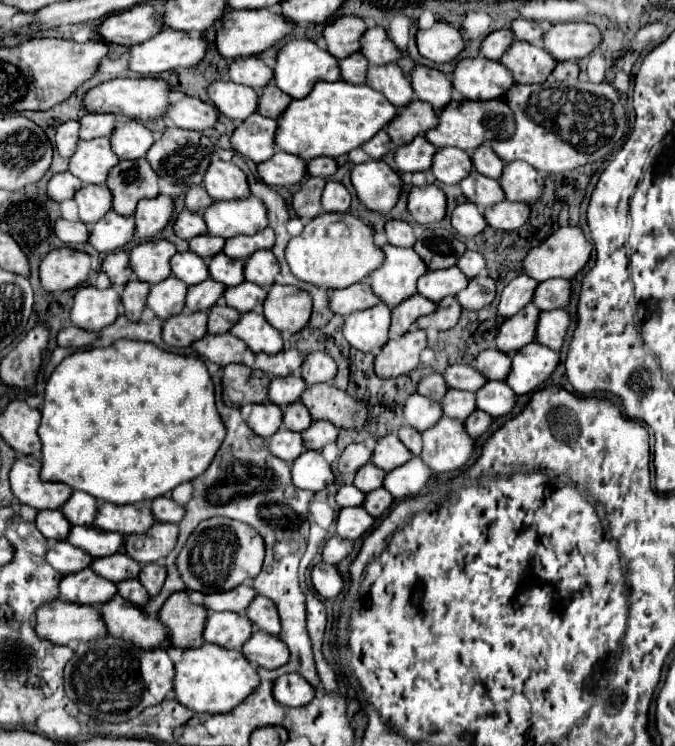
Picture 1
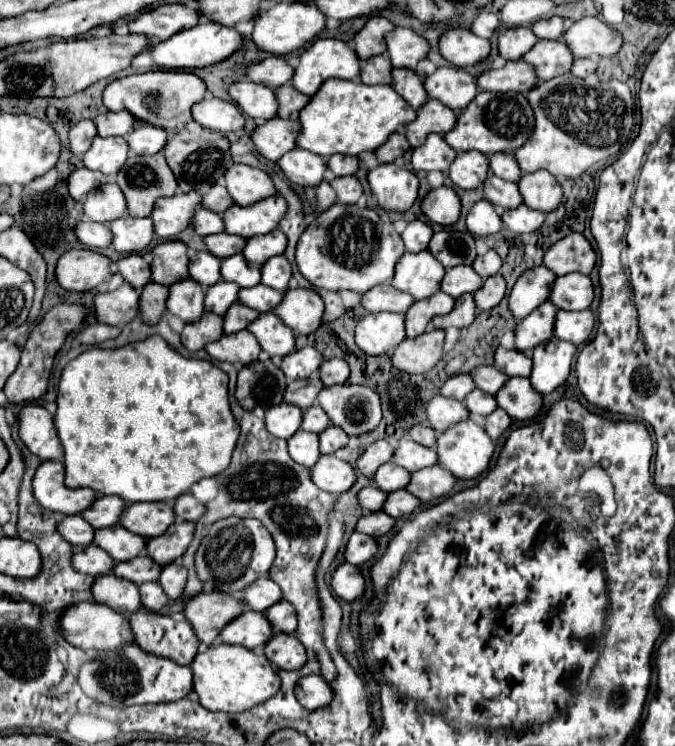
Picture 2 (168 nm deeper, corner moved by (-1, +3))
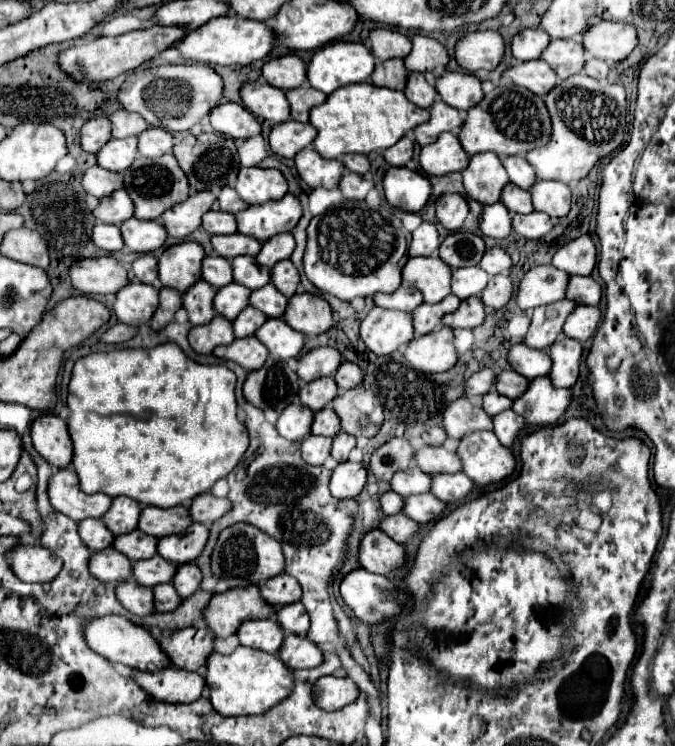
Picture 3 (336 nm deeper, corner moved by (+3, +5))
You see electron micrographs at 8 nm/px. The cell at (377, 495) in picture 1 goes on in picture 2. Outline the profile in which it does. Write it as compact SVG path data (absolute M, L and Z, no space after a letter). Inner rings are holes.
M401 489L401 491L389 493L389 497L383 505L383 511L389 513L391 517L399 519L399 517L407 517L407 515L415 513L419 507L421 507L421 501L407 489Z

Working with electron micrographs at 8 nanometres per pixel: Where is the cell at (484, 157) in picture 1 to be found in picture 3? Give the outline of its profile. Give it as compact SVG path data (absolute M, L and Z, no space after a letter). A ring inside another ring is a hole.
M515 155L515 157L505 157L505 159L501 159L501 163L503 163L503 167L507 169L507 175L509 175L509 179L515 183L515 185L519 185L521 189L529 189L531 187L531 183L535 183L535 171L533 171L533 167L525 161L525 157L521 157L521 155Z

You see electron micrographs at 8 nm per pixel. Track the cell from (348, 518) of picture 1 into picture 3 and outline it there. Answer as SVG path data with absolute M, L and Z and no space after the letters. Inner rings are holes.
M397 513L397 515L383 517L379 523L379 529L387 533L393 541L405 543L419 529L419 523L415 523L413 519L407 519L403 513Z

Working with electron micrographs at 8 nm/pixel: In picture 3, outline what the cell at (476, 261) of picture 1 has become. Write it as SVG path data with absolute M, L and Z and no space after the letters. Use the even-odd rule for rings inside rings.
M493 247L493 249L487 249L479 267L483 271L487 271L489 275L497 275L497 273L509 273L509 267L511 267L511 257L501 249L501 247Z

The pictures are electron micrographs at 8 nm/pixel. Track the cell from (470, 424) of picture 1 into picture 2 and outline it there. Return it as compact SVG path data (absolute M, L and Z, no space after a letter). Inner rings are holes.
M495 409L489 417L487 417L487 433L493 441L497 441L509 427L511 427L513 419L503 411L503 409Z

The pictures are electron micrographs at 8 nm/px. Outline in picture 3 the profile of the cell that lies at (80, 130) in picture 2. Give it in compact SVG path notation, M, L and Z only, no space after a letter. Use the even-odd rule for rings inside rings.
M93 117L81 127L81 149L87 153L95 153L107 139L111 139L111 127L105 117Z

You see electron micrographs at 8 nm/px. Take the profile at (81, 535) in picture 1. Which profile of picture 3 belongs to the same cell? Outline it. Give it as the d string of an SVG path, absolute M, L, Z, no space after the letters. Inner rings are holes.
M135 529L129 533L117 535L113 539L113 547L117 551L121 551L123 555L127 555L127 559L139 561L139 559L149 559L157 553L157 539Z

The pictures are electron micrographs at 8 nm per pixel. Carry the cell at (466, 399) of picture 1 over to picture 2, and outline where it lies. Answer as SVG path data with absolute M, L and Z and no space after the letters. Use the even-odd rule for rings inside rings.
M475 389L467 395L465 399L465 405L471 413L479 413L479 415L489 415L495 411L497 401L495 401L495 395L489 395L489 393L483 393L481 389Z

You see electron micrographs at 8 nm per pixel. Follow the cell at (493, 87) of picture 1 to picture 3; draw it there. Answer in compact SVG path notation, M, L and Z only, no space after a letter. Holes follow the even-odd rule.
M541 59L513 65L505 69L503 77L509 77L519 87L527 87L535 95L547 95L547 91L551 91L551 87L557 83L555 71Z

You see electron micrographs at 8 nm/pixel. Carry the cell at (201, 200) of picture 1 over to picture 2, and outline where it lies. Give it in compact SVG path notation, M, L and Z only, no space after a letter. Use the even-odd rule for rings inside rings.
M213 185L211 191L207 195L203 195L203 207L211 209L219 215L223 215L231 205L235 205L233 197L227 193L227 189L223 185Z

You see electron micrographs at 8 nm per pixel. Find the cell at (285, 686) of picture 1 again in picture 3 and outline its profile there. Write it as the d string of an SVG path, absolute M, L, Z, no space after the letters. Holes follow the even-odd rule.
M319 677L315 683L315 705L323 711L337 711L347 703L355 701L359 695L357 685L347 677Z

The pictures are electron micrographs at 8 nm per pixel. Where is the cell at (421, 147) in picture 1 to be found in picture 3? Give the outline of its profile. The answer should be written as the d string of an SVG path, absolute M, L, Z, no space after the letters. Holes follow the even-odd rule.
M441 133L435 143L425 145L419 153L419 165L427 175L445 175L461 171L469 163L469 155L459 147L453 133Z

